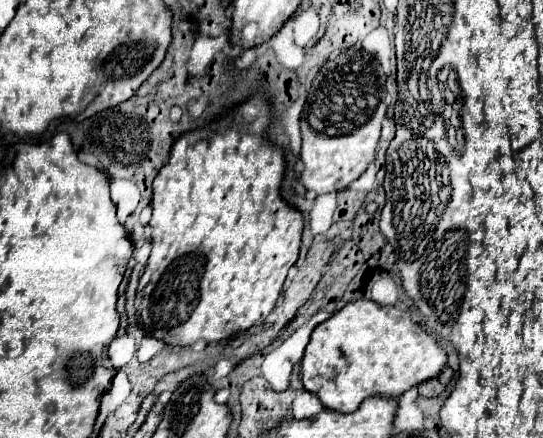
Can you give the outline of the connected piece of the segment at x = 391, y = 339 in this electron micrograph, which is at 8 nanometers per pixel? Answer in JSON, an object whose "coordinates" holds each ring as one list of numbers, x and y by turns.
{"coordinates":[[357,300,345,304,311,332,301,360,301,380,305,390,317,394,325,408,355,412,365,398,399,398,405,390,439,376,445,366,445,350,411,320,407,310]]}

